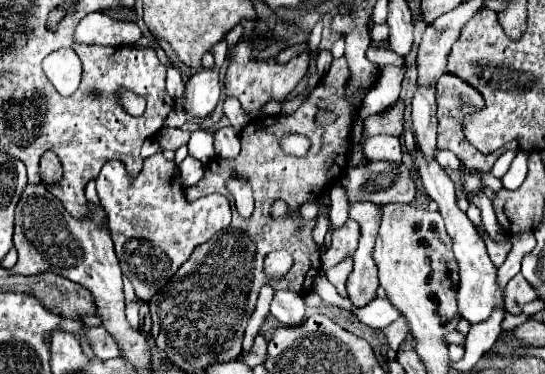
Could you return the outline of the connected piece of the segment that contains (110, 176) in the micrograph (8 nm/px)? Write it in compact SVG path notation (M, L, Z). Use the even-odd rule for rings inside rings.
M162 152L144 160L138 178L130 178L124 164L110 160L102 166L96 178L100 204L108 214L108 230L112 234L114 250L122 272L134 284L136 296L148 302L174 276L174 272L190 258L192 250L212 238L218 230L230 226L230 202L226 196L210 194L196 202L188 202L180 170L162 156Z

